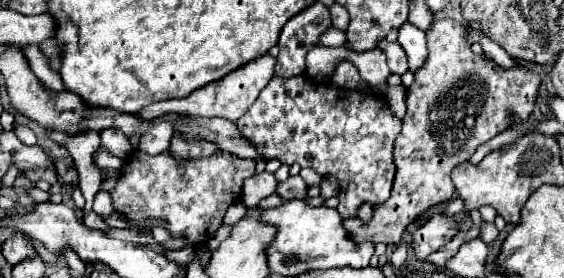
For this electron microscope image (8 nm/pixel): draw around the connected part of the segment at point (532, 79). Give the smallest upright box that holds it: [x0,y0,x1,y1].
[344,19,540,245]

